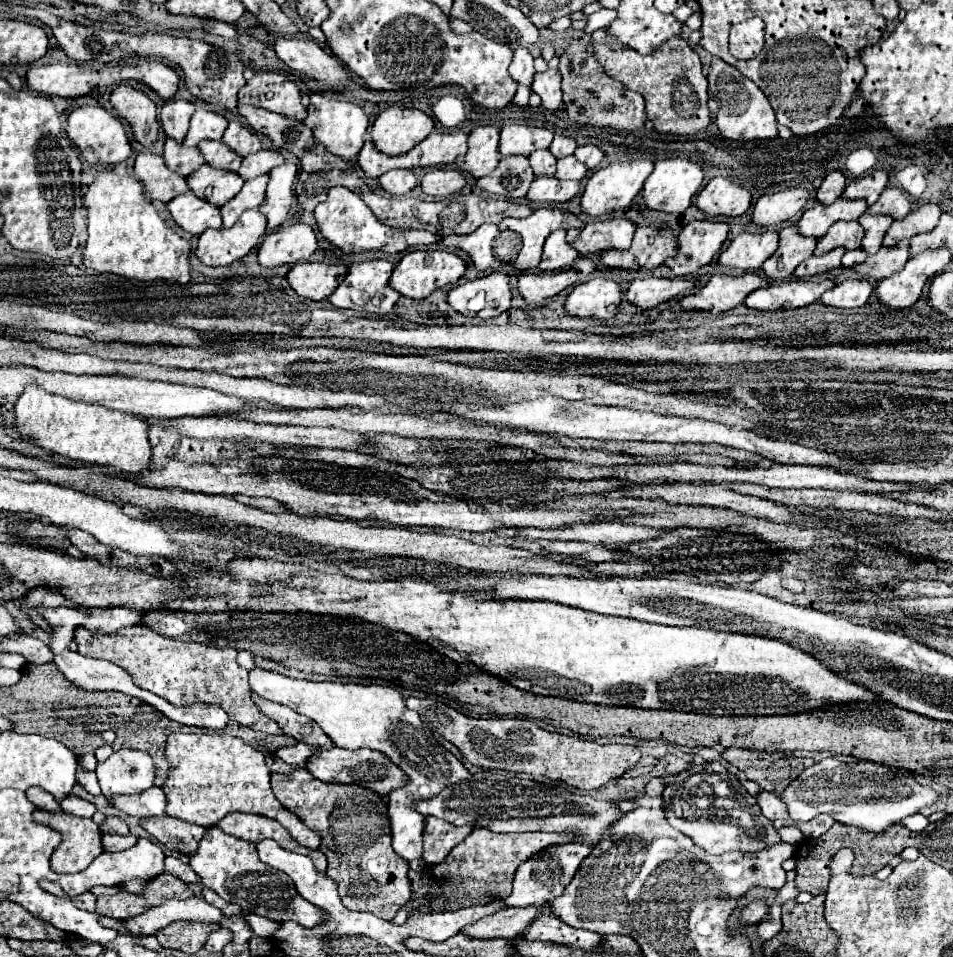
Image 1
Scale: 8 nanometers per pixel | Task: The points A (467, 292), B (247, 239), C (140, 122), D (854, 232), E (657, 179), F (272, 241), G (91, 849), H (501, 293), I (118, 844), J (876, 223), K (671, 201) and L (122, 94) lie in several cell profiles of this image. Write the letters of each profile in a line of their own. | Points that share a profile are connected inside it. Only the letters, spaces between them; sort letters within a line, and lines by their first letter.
A H
B
C L
D
E K
F
G
I
J

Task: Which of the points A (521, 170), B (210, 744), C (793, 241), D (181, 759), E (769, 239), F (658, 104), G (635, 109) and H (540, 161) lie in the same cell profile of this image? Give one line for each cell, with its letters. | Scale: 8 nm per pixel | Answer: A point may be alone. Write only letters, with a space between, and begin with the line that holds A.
A
B D
C
E
F
G
H

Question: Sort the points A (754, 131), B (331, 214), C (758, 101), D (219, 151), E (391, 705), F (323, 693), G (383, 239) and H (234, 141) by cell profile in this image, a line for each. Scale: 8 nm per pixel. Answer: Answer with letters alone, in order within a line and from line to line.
A C
B G
D
E F
H

